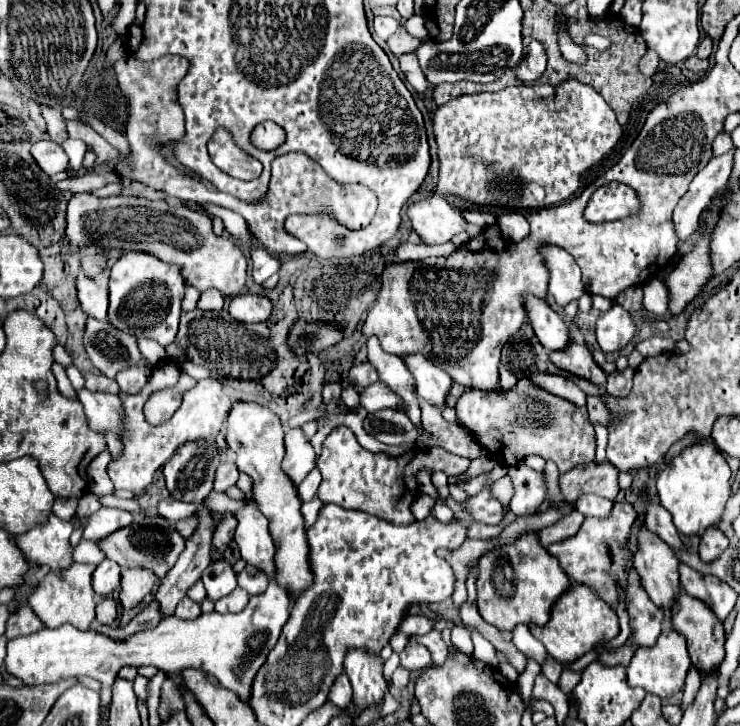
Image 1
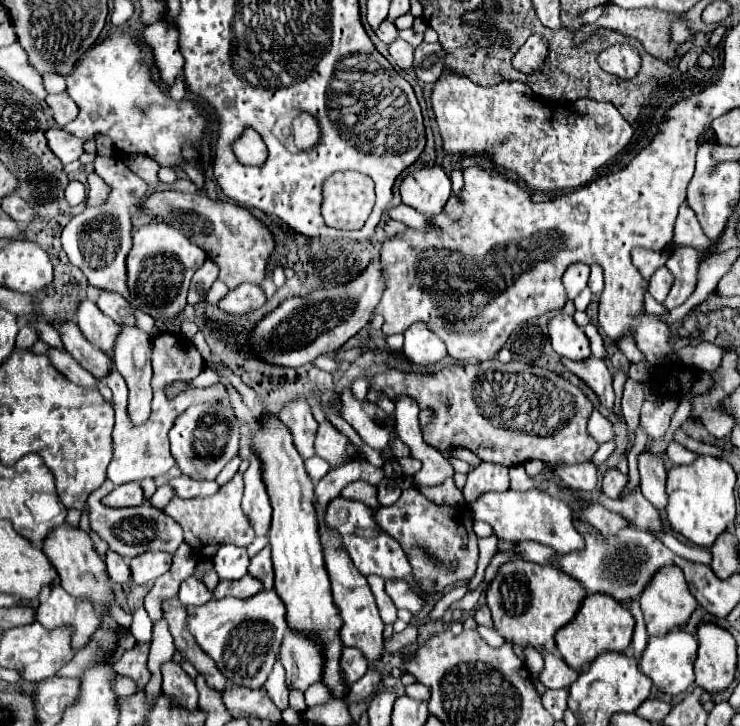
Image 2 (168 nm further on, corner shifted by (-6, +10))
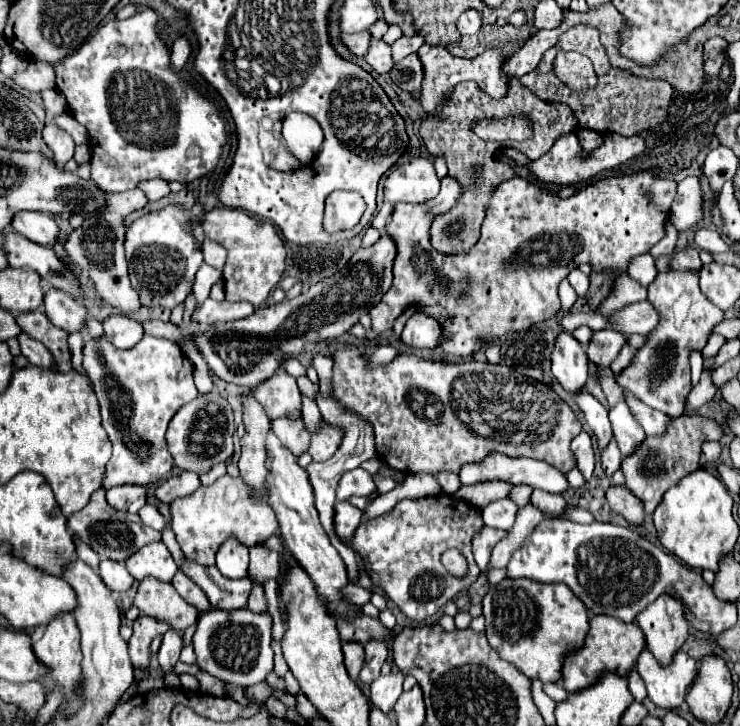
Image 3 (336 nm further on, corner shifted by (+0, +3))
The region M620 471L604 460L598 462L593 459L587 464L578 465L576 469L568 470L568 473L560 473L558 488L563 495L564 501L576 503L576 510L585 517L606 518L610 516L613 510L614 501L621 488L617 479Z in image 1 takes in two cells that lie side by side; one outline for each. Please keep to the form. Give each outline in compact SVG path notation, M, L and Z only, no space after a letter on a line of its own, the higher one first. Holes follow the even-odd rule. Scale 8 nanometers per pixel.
M593 459L568 473L560 473L558 488L566 502L576 503L582 495L597 495L614 502L621 490L617 482L619 474L611 462Z
M582 495L576 501L576 510L585 517L606 518L610 516L614 503L597 495Z

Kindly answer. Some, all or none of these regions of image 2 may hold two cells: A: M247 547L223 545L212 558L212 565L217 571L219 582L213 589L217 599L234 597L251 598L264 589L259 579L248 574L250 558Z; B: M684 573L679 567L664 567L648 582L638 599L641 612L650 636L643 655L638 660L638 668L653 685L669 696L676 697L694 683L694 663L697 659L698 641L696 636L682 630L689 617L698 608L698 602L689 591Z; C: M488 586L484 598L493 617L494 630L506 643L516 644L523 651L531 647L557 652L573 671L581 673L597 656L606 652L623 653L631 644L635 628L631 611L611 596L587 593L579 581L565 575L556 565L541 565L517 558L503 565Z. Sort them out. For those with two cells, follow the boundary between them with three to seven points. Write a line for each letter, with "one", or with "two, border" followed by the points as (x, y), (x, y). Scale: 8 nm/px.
A: two, border (247, 574), (238, 579), (219, 579)
B: two, border (681, 629), (675, 627), (664, 635), (650, 637)
C: two, border (588, 593), (582, 600), (578, 612), (554, 634), (556, 651)

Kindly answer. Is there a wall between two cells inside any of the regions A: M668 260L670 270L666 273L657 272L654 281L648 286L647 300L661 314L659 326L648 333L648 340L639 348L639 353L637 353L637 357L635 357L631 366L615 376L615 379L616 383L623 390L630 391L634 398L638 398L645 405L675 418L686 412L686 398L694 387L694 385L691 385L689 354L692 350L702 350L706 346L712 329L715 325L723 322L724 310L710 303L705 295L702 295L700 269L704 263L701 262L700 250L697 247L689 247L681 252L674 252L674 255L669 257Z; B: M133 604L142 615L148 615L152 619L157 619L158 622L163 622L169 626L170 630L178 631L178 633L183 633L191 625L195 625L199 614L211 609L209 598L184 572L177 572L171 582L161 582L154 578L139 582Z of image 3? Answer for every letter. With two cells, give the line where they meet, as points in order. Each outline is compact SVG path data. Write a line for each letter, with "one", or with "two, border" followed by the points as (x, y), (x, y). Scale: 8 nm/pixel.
A: one
B: two, border (170, 582), (176, 592), (200, 613)

